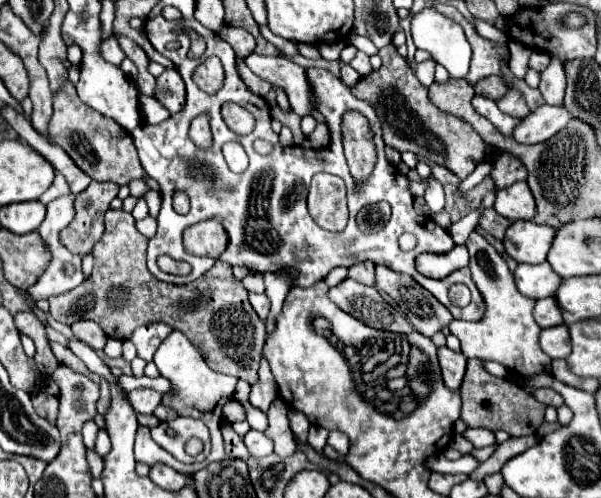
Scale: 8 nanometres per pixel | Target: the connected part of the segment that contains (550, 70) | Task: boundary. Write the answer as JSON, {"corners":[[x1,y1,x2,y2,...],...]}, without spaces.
{"corners":[[551,60,551,64,545,68,545,72,541,74,541,84,539,90,545,98,547,104,561,104,563,96,565,96,565,72,563,72,563,64,559,64,557,60]]}

